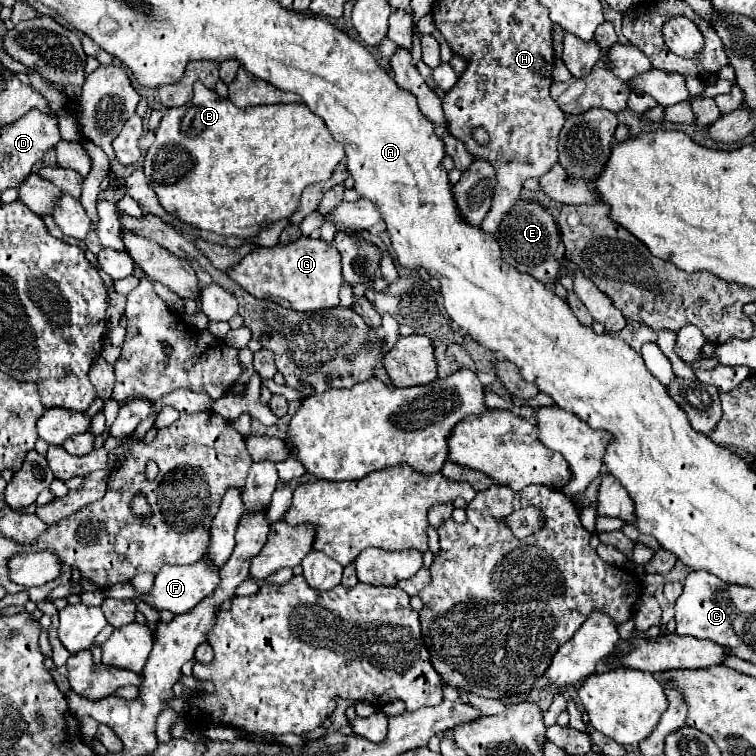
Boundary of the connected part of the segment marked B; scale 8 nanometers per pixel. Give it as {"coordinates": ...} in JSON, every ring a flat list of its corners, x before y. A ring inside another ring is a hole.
{"coordinates":[[195,82,191,102,169,108,163,116,155,132,155,142,145,154,145,174,159,204,181,222,221,236,245,240,257,236,277,220,291,218,299,208,301,192,309,184,329,180,343,158,343,146,331,138,323,120,303,102,237,108,229,98,221,98,201,82]]}

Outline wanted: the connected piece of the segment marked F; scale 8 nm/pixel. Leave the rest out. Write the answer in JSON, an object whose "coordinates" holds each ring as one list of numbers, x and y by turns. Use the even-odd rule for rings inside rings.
{"coordinates":[[201,558,199,562,189,564,189,566,163,566,155,576,155,590,151,590,147,596,143,596,143,600,149,606,153,606,155,610,169,610,175,616,185,614,195,604,199,604,205,596,211,596,215,592,215,588,221,584,219,572,221,572,221,568,207,558,205,560]]}

